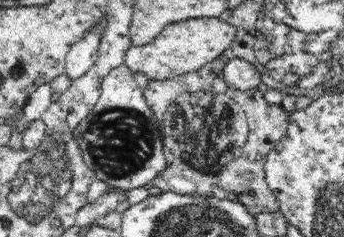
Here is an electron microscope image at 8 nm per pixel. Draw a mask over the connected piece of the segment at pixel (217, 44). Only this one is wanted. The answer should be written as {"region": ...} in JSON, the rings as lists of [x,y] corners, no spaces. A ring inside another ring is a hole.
{"region":[[[219,18],[188,19],[166,26],[150,43],[130,46],[125,53],[124,64],[134,73],[143,73],[149,80],[164,81],[200,69],[216,60],[228,49],[236,37],[236,28]]]}

